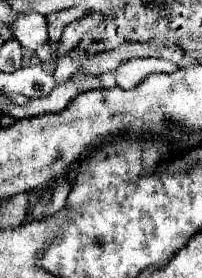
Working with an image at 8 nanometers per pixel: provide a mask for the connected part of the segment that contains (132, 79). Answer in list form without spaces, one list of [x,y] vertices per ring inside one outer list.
[[[132,58],[132,60],[122,62],[116,68],[116,84],[122,88],[134,88],[150,74],[174,72],[174,70],[176,70],[176,66],[162,58]]]

